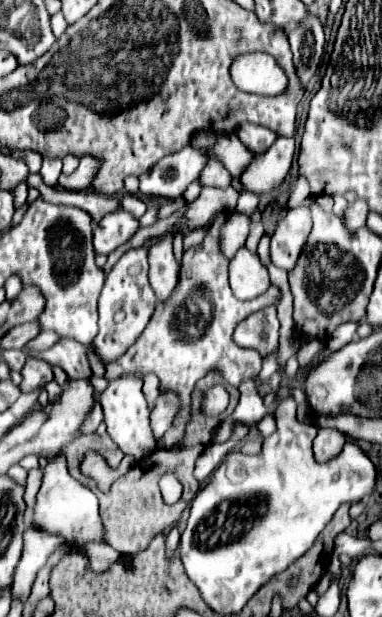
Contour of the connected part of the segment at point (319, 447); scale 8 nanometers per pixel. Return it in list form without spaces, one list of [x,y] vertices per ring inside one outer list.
[[[321,429],[319,435],[313,441],[313,451],[315,451],[315,459],[319,463],[323,461],[331,461],[331,457],[339,455],[343,445],[347,443],[347,435],[337,431],[337,429]]]

